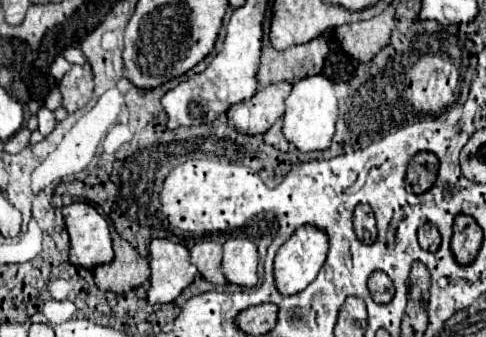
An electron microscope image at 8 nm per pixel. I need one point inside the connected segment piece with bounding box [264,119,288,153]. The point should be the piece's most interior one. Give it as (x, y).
(274, 137)

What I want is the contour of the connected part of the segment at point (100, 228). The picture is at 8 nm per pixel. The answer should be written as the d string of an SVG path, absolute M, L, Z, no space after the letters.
M72 203L62 207L62 215L70 235L72 265L94 269L114 259L108 223L90 203Z

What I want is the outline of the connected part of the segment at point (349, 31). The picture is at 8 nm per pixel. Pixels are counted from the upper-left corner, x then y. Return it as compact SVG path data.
M388 7L368 21L338 27L336 37L346 53L360 63L368 63L390 43L394 27L394 7Z

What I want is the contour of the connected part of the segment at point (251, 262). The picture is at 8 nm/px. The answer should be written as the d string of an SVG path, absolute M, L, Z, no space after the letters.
M228 239L224 243L222 271L224 277L242 287L256 287L258 283L258 249L250 239Z

